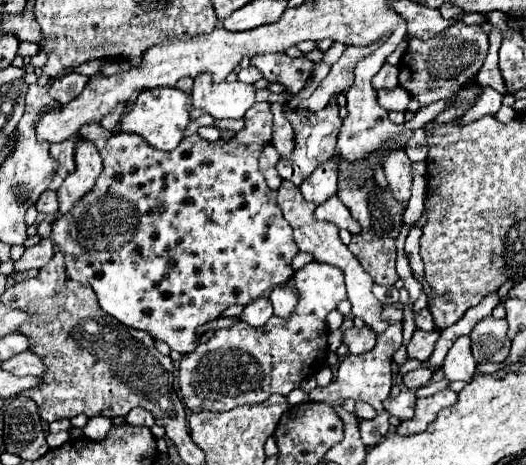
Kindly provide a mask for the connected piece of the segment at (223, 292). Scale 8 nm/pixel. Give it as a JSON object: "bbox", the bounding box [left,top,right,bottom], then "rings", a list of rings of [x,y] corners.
{"bbox":[51,101,299,355],"rings":[[[263,101],[263,103],[255,103],[253,109],[249,109],[249,113],[245,115],[245,129],[241,129],[231,141],[219,139],[217,143],[209,143],[209,141],[201,139],[199,135],[191,135],[191,137],[185,137],[181,141],[181,145],[177,145],[175,151],[165,153],[161,149],[153,149],[151,145],[145,145],[145,139],[137,137],[137,133],[115,133],[115,135],[111,135],[107,145],[101,149],[103,173],[99,175],[93,191],[89,195],[85,195],[71,209],[71,213],[61,215],[53,223],[51,239],[53,239],[55,245],[59,245],[61,253],[65,255],[67,275],[71,279],[83,279],[85,283],[89,283],[93,287],[97,299],[99,299],[101,309],[105,313],[113,315],[123,325],[147,331],[153,339],[165,341],[173,351],[179,351],[181,355],[193,353],[193,349],[197,349],[197,345],[199,345],[199,337],[195,335],[197,327],[217,319],[233,303],[239,303],[239,305],[251,303],[253,299],[257,299],[257,297],[269,293],[271,289],[283,285],[295,273],[293,267],[291,267],[291,261],[299,253],[299,249],[293,243],[293,229],[283,219],[281,209],[277,207],[277,201],[275,201],[277,191],[271,191],[267,187],[263,175],[257,169],[259,153],[261,153],[263,145],[267,145],[271,141],[271,123],[273,123],[271,103]]]}

